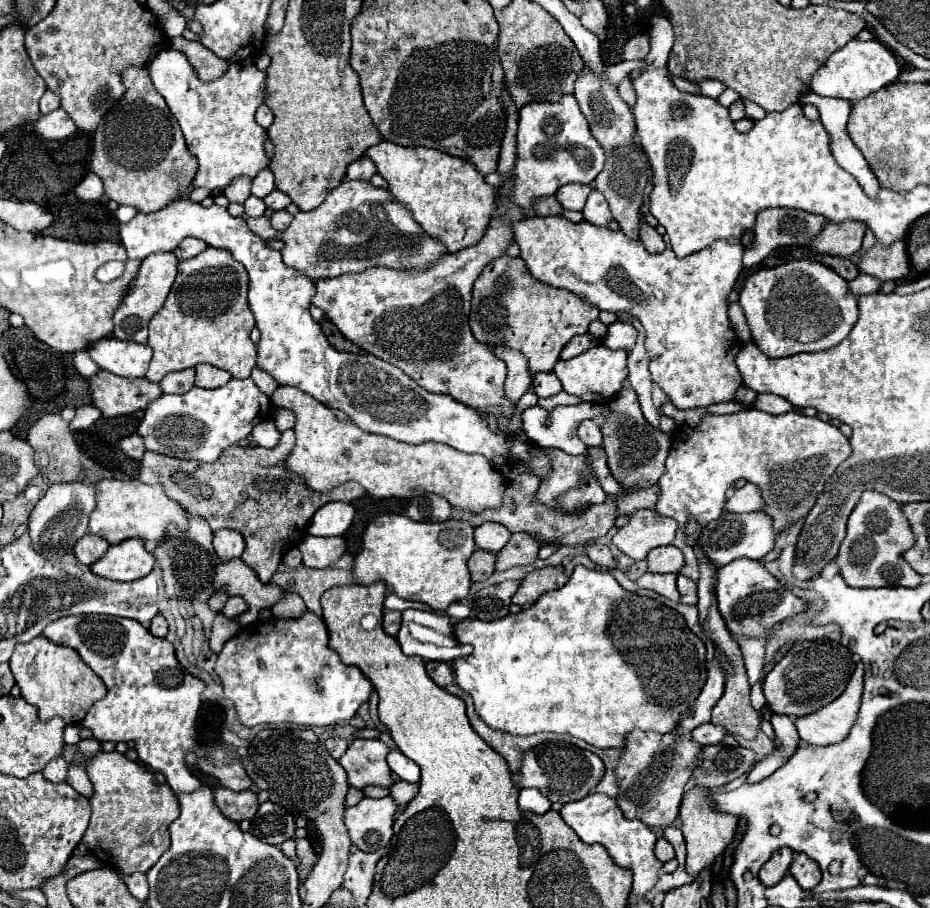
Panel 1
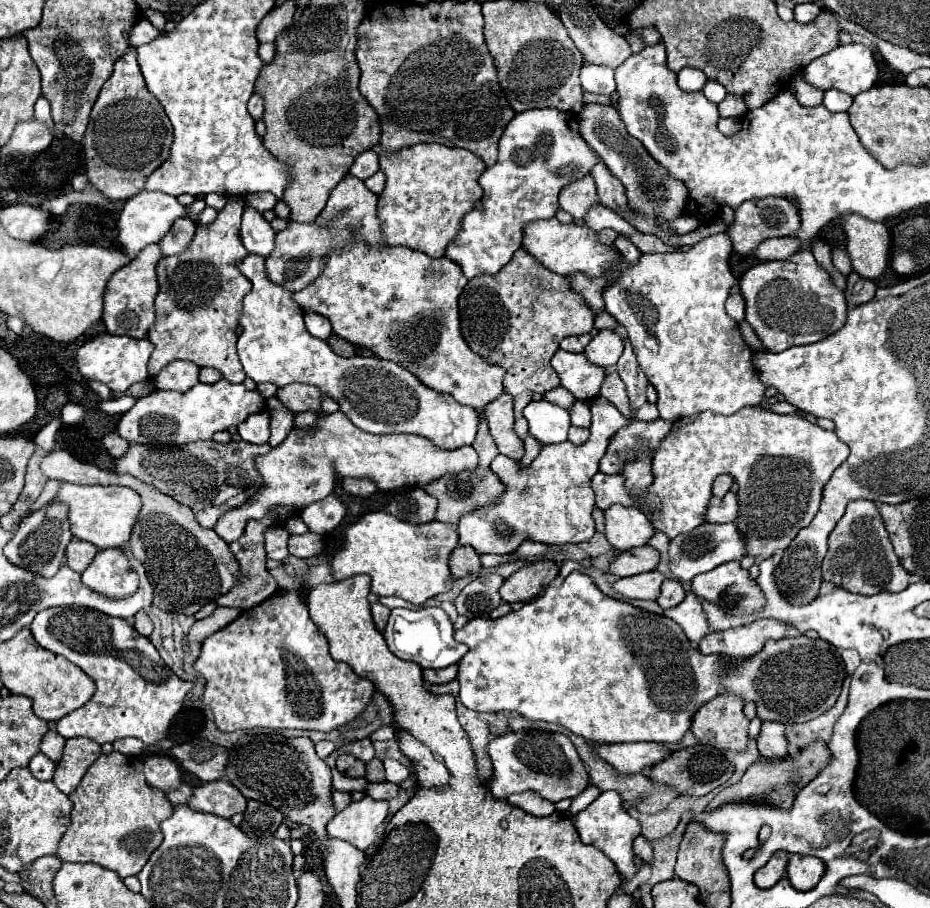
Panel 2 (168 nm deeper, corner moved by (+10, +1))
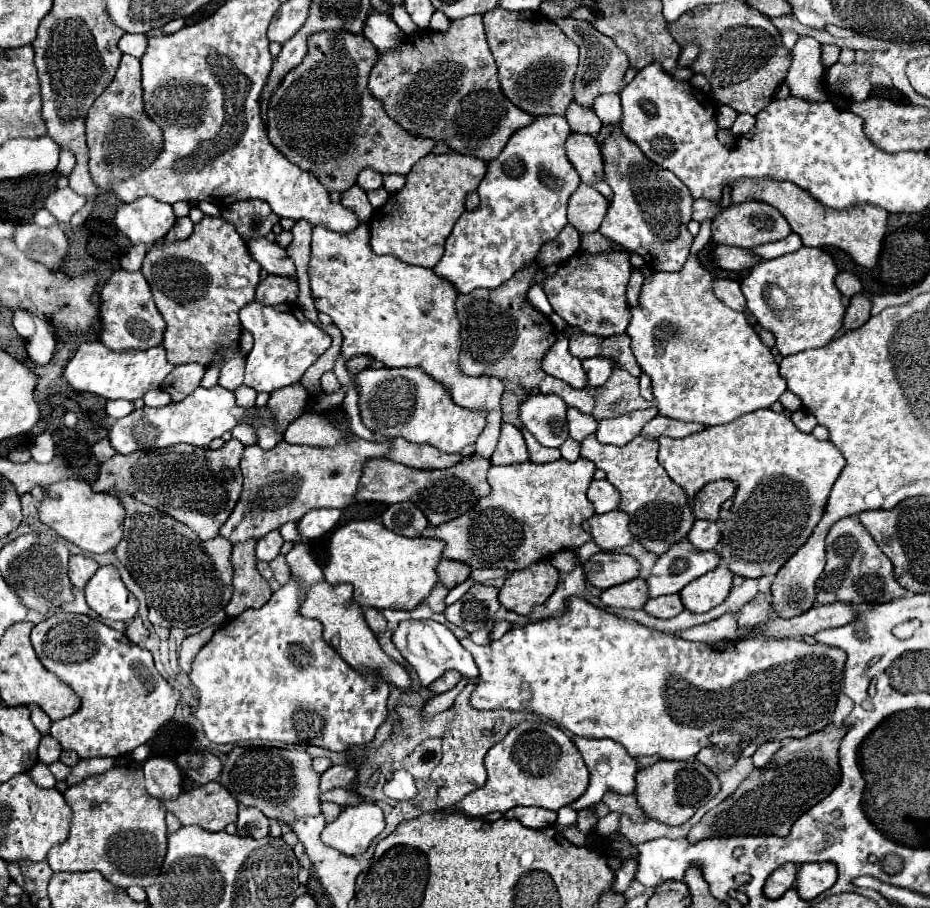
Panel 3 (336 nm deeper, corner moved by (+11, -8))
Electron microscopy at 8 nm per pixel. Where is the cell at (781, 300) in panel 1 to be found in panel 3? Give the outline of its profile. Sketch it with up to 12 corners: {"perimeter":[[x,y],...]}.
{"perimeter":[[823,249],[761,261],[747,309],[783,357],[843,327],[843,295]]}

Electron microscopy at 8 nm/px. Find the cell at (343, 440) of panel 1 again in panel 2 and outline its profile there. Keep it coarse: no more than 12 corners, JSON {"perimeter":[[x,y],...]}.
{"perimeter":[[344,412],[256,456],[262,488],[214,526],[306,508],[342,478],[380,490],[478,466],[472,446],[368,434]]}

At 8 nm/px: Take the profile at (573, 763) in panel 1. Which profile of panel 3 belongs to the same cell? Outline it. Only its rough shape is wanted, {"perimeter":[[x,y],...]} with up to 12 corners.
{"perimeter":[[523,721],[453,809],[559,811],[589,787],[573,741]]}

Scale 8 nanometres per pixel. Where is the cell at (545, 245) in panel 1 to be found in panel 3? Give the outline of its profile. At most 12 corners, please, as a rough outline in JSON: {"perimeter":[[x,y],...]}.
{"perimeter":[[695,255],[625,333],[659,415],[707,427],[787,385]]}

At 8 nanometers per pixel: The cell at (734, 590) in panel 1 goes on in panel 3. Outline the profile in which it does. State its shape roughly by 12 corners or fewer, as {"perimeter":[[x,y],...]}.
{"perimeter":[[719,565],[681,589],[685,609],[705,613],[721,605],[733,573]]}

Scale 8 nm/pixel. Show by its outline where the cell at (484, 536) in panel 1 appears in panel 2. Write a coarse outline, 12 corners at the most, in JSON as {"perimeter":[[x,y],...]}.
{"perimeter":[[592,402],[590,438],[544,446],[530,466],[498,454],[504,494],[460,518],[462,546],[578,544],[594,528],[592,476],[630,418]]}

